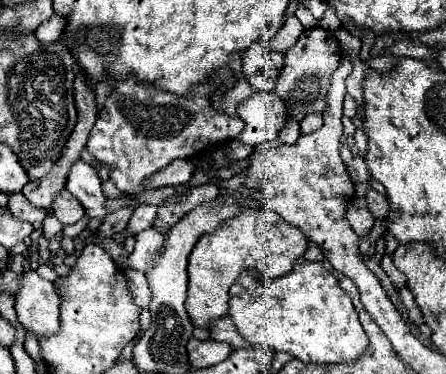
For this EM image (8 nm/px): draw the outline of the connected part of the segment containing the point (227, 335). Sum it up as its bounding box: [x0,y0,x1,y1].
[211,317,249,349]

